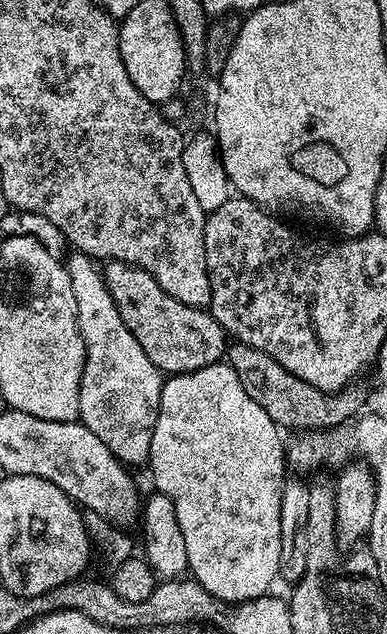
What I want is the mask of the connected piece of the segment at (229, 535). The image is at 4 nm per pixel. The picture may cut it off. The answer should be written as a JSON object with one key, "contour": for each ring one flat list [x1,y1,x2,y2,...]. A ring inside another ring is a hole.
{"contour":[[226,363,201,367,192,373,176,373,168,376,161,387,159,399,159,410,151,436,149,447,149,470,151,477,155,480,154,488,165,494,173,503,177,511,177,523,181,525,181,536,185,539,185,555,187,556,187,567,190,576,197,584,205,589,212,597,216,597,220,603,238,603,241,601,252,601,264,596,267,589,279,577,279,560,281,559,281,491,285,480,285,441,279,438,280,426,275,424,253,399,249,399,249,391,241,387,241,379,237,379,237,371]]}

